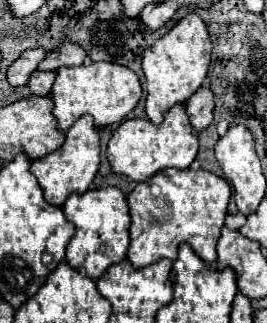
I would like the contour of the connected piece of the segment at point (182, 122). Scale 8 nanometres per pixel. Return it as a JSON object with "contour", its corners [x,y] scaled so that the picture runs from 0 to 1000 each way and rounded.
{"contour":[[[648,328],[596,390],[566,384],[551,365],[498,365],[453,378],[453,390],[423,409],[401,452],[401,495],[438,545],[468,545],[498,563],[543,563],[573,539],[618,520],[708,520],[708,508],[738,483],[738,421],[708,384],[708,359],[693,353],[693,328]]]}

